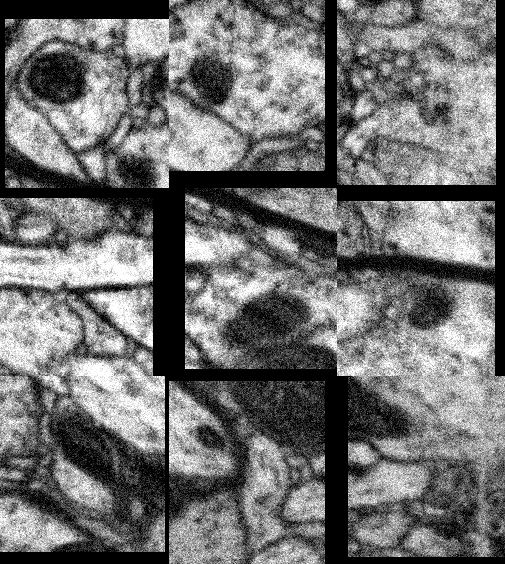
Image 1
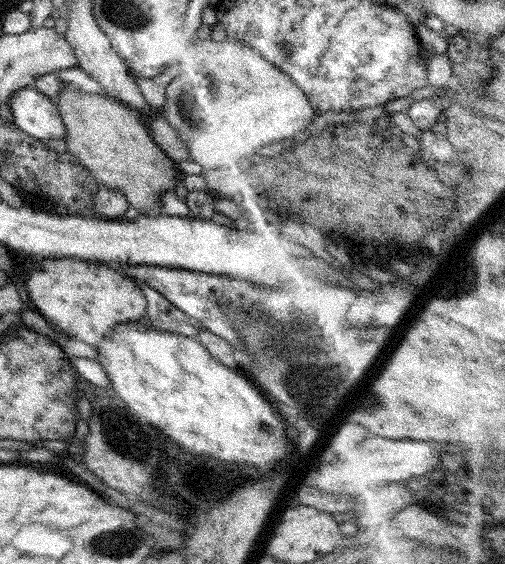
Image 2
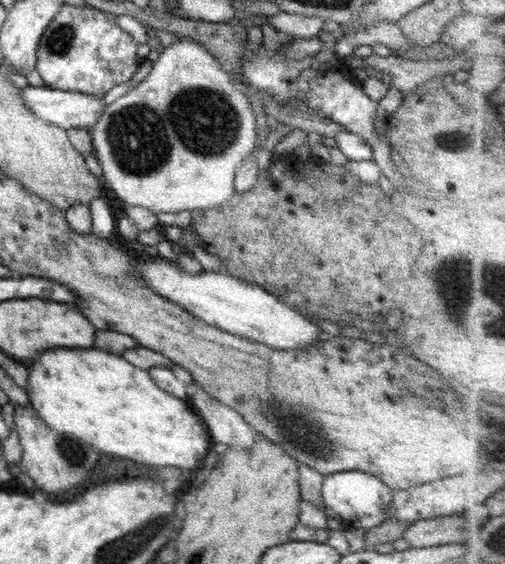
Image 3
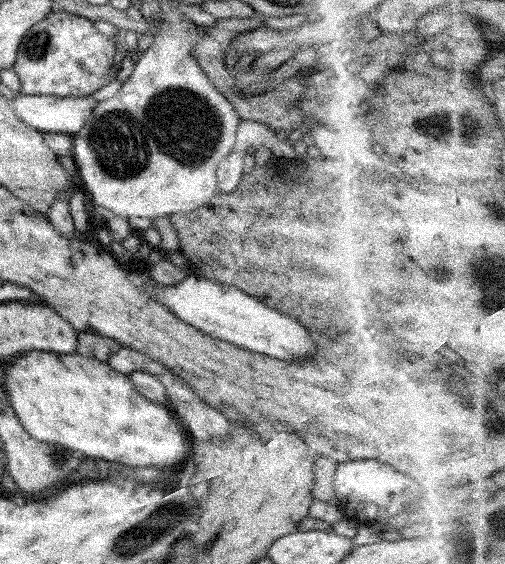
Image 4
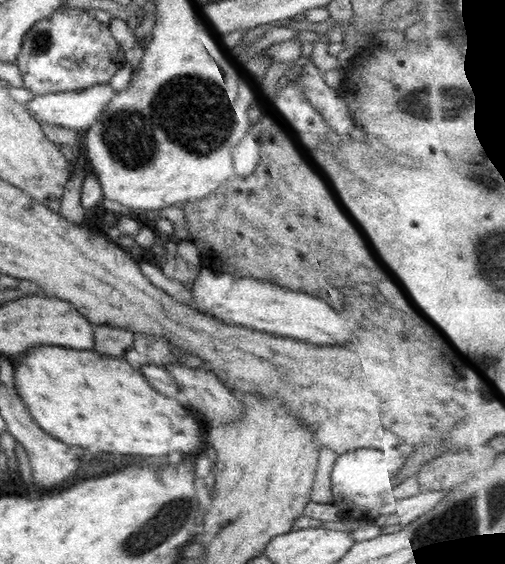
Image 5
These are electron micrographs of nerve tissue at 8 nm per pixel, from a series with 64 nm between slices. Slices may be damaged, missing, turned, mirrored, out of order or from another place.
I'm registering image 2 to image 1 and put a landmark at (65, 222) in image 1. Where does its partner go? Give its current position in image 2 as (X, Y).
(131, 204)

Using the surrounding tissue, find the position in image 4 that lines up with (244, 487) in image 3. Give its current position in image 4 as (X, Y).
(254, 479)

